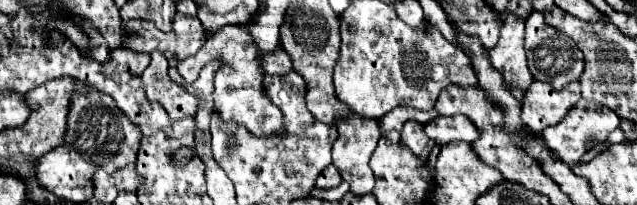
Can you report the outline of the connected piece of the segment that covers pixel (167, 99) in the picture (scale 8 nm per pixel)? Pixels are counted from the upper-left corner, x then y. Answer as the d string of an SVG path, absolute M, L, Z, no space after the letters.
M159 50L151 52L151 64L143 72L143 88L151 102L163 104L173 120L195 116L197 98L167 76L167 60Z

